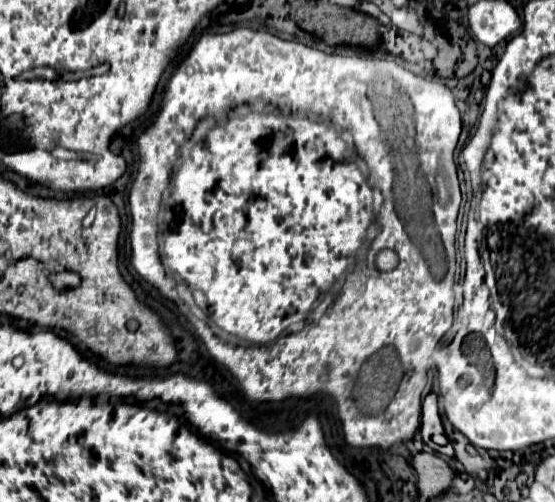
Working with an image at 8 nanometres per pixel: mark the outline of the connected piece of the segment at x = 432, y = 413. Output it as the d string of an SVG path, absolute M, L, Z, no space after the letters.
M427 394L423 400L423 412L421 412L421 436L423 442L427 446L431 446L433 450L441 450L441 446L433 444L431 436L433 434L443 434L443 426L441 426L441 416L439 416L439 408L437 408L437 394Z

